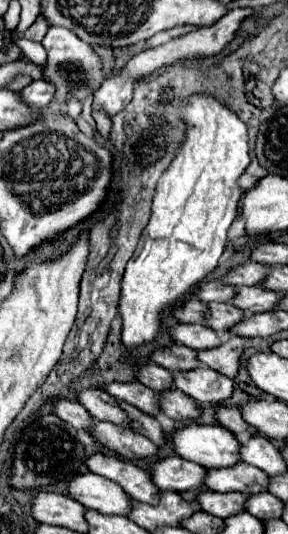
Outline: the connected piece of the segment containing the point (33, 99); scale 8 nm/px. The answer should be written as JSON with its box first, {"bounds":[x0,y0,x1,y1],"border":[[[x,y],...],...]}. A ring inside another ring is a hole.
{"bounds":[18,79,54,109],"border":[[[40,79],[40,81],[32,81],[30,85],[26,85],[22,91],[18,91],[20,99],[24,99],[24,105],[32,107],[32,109],[42,109],[54,95],[54,87],[52,83]]]}

